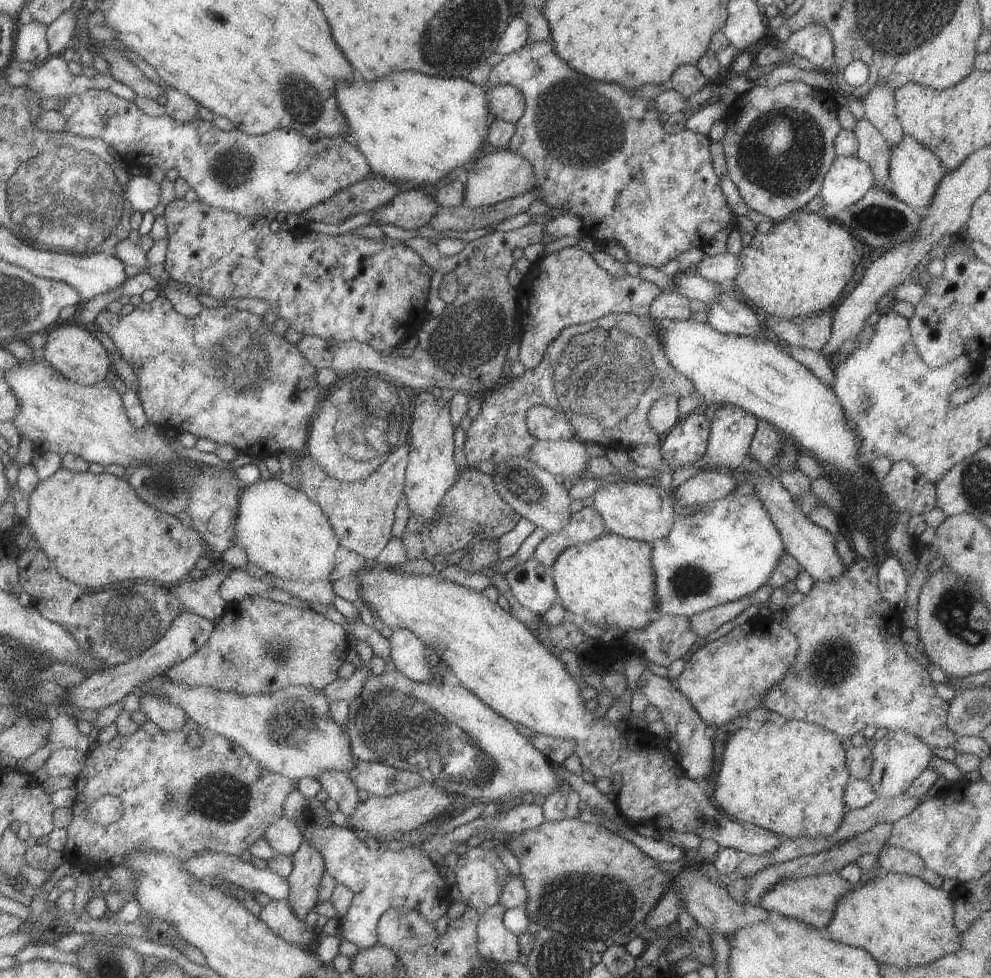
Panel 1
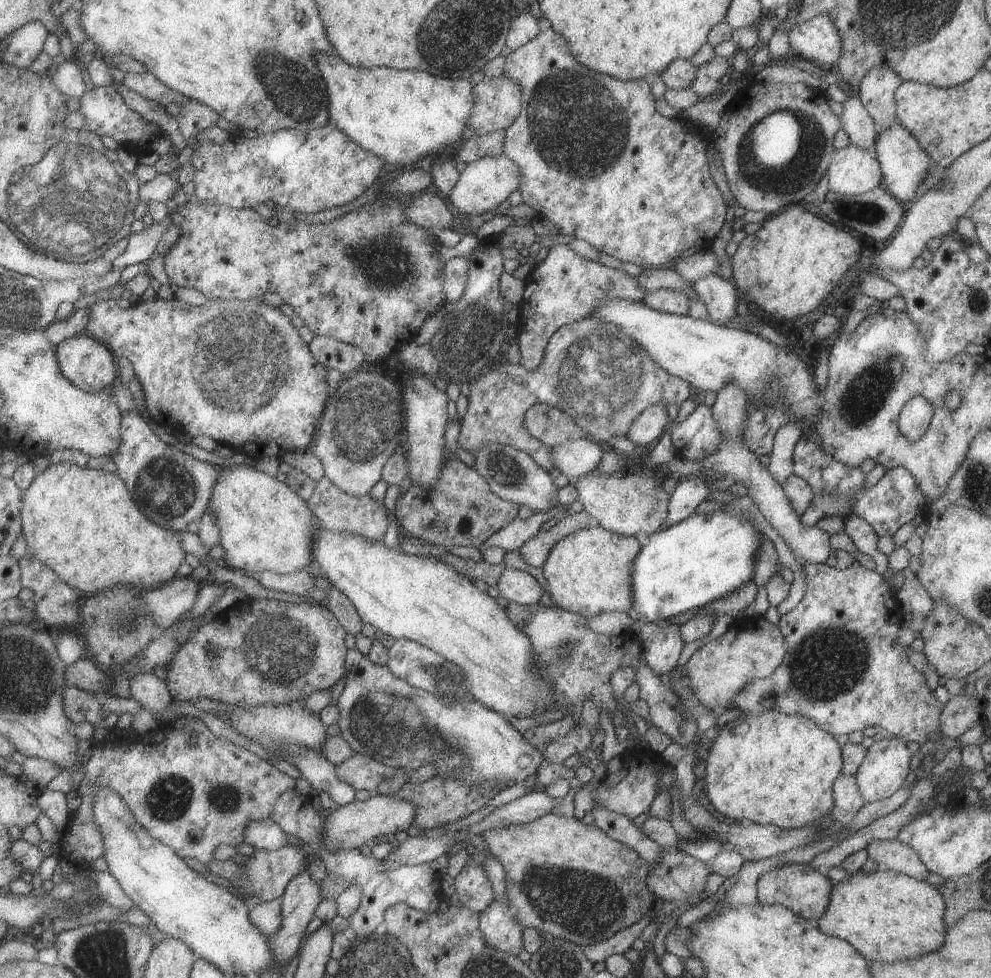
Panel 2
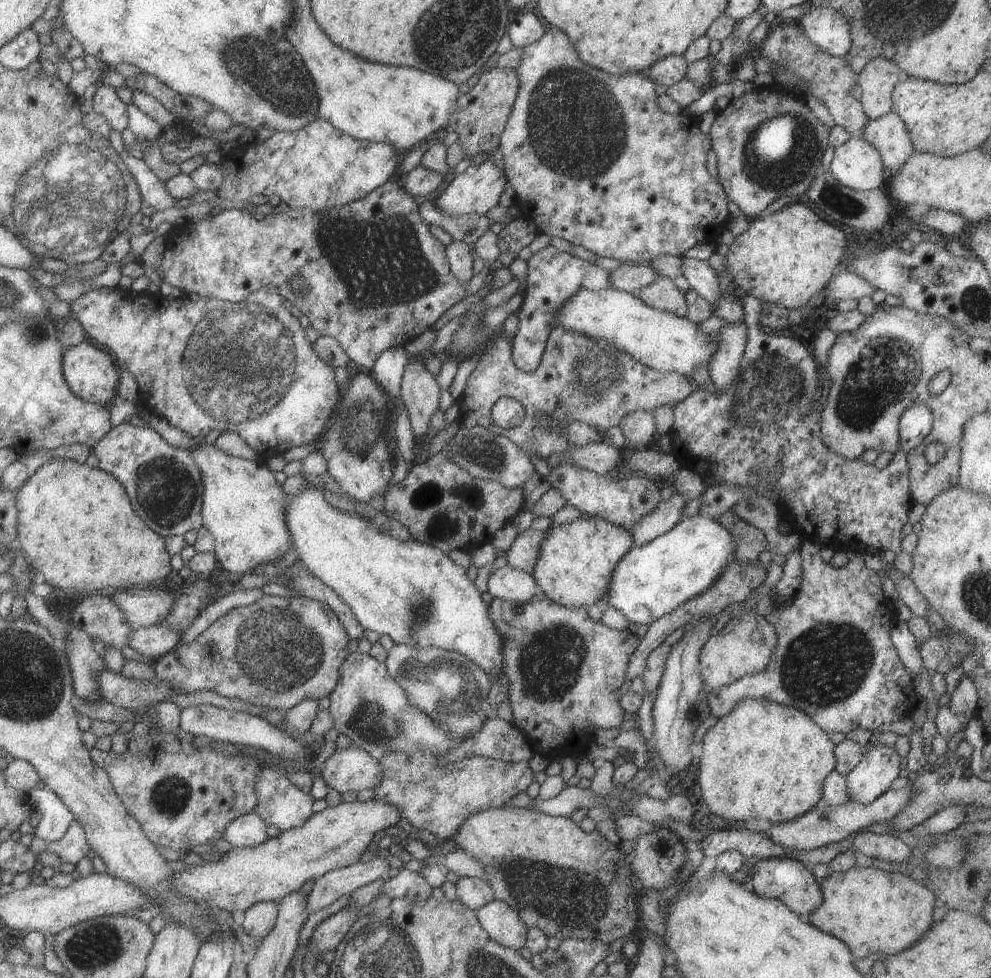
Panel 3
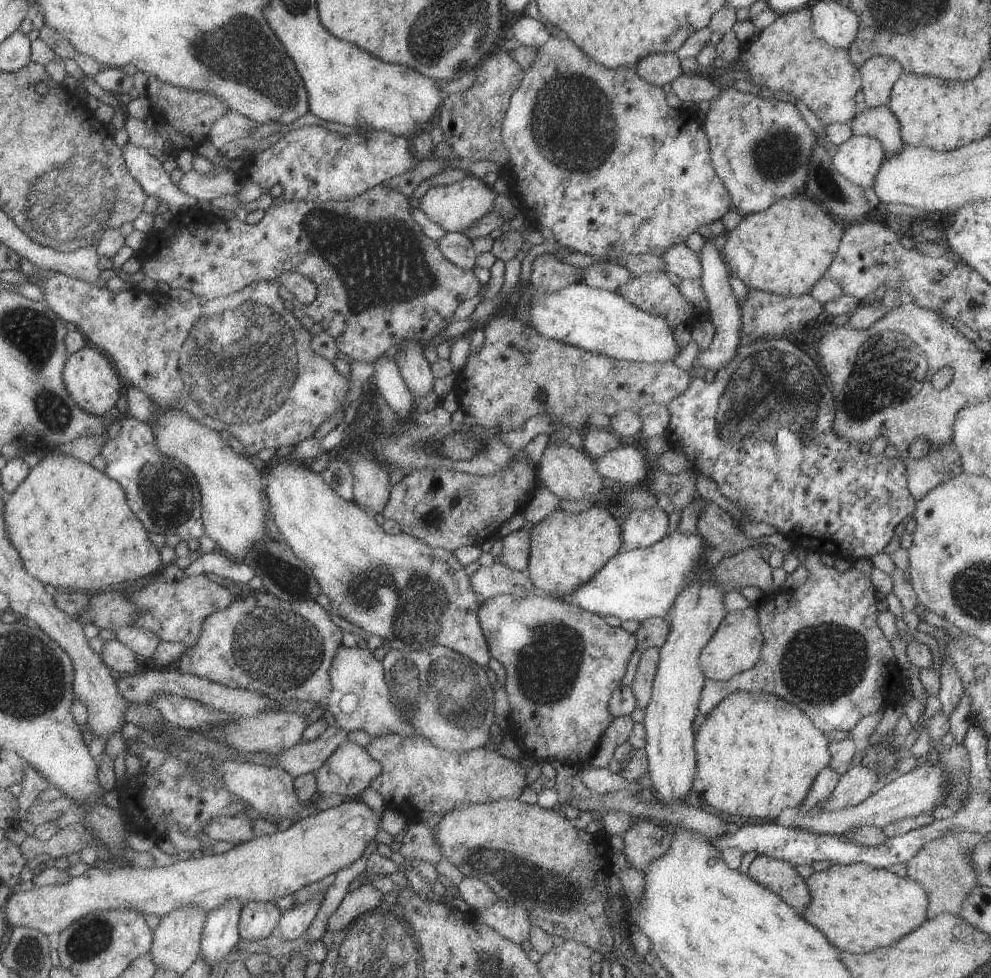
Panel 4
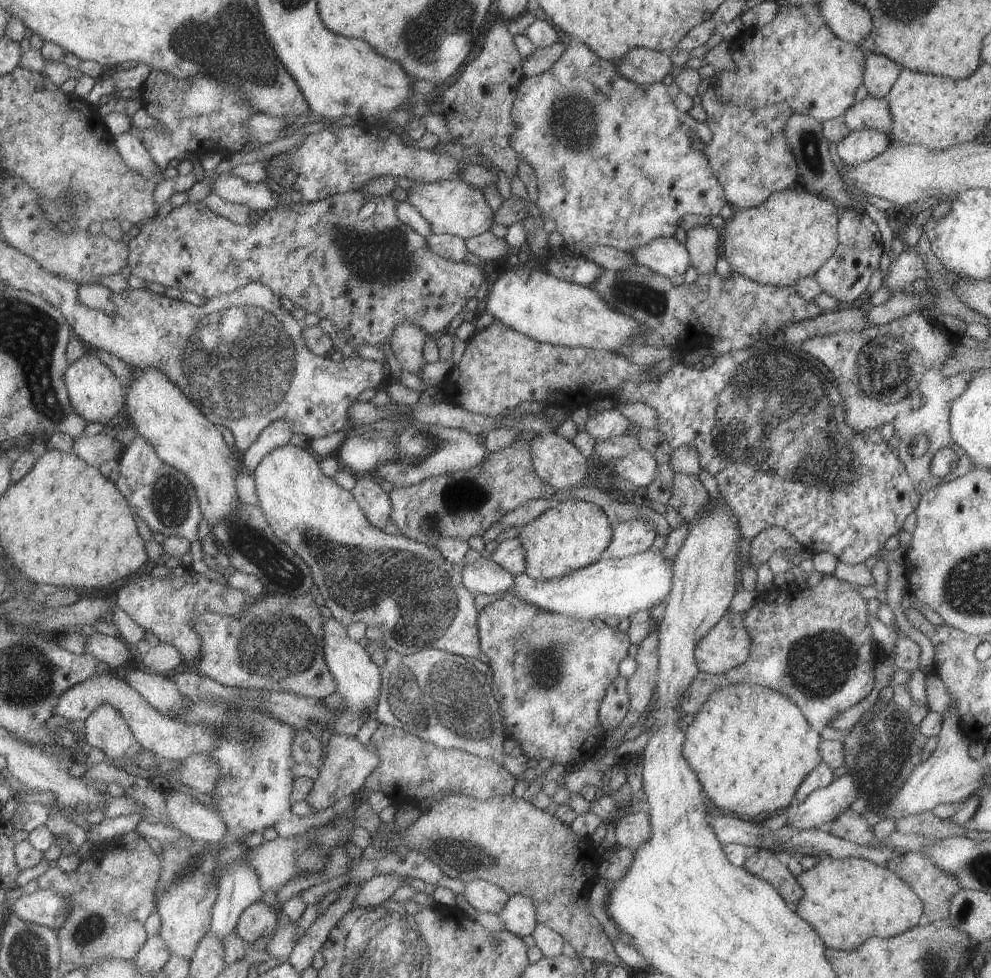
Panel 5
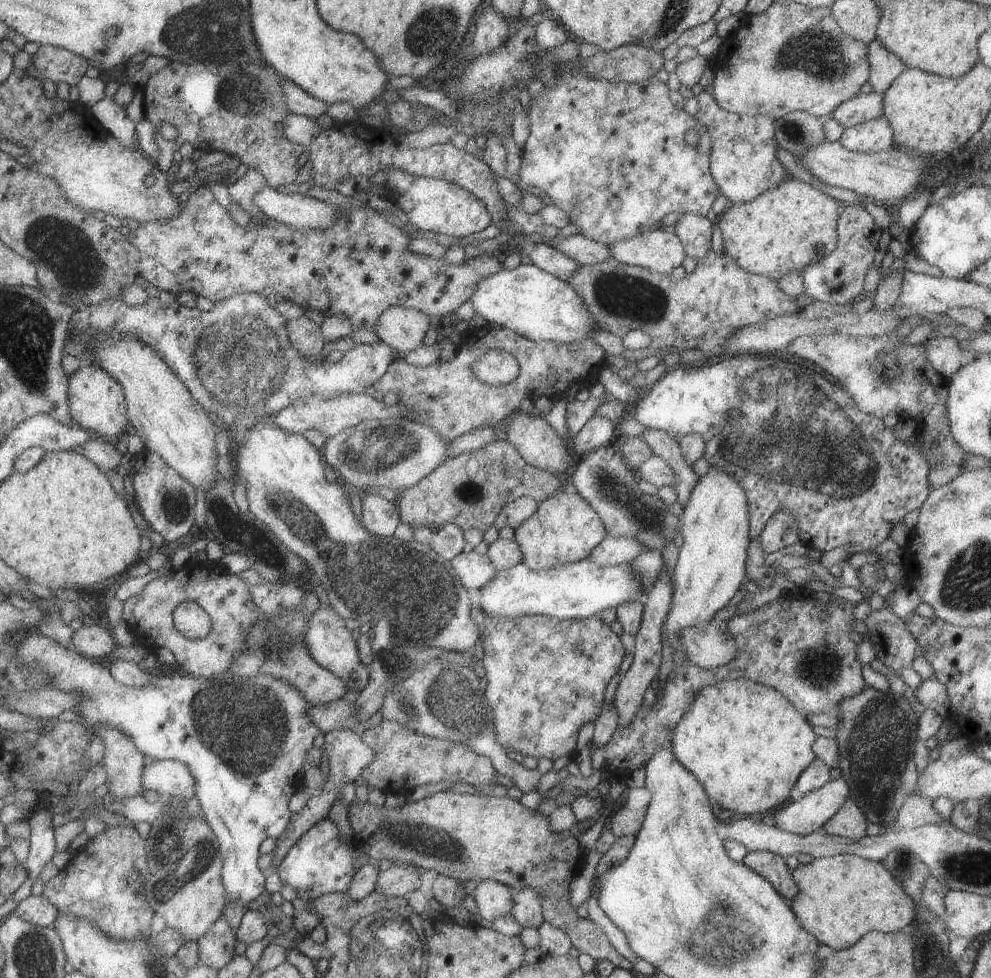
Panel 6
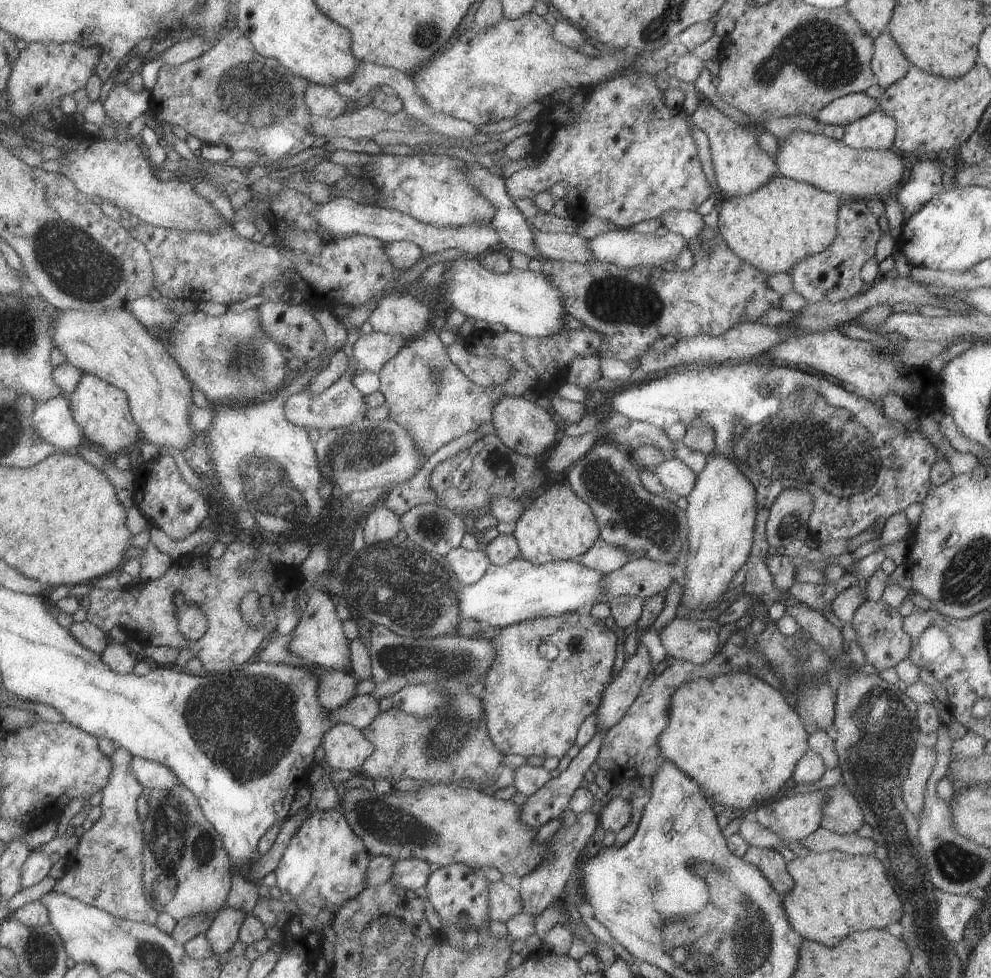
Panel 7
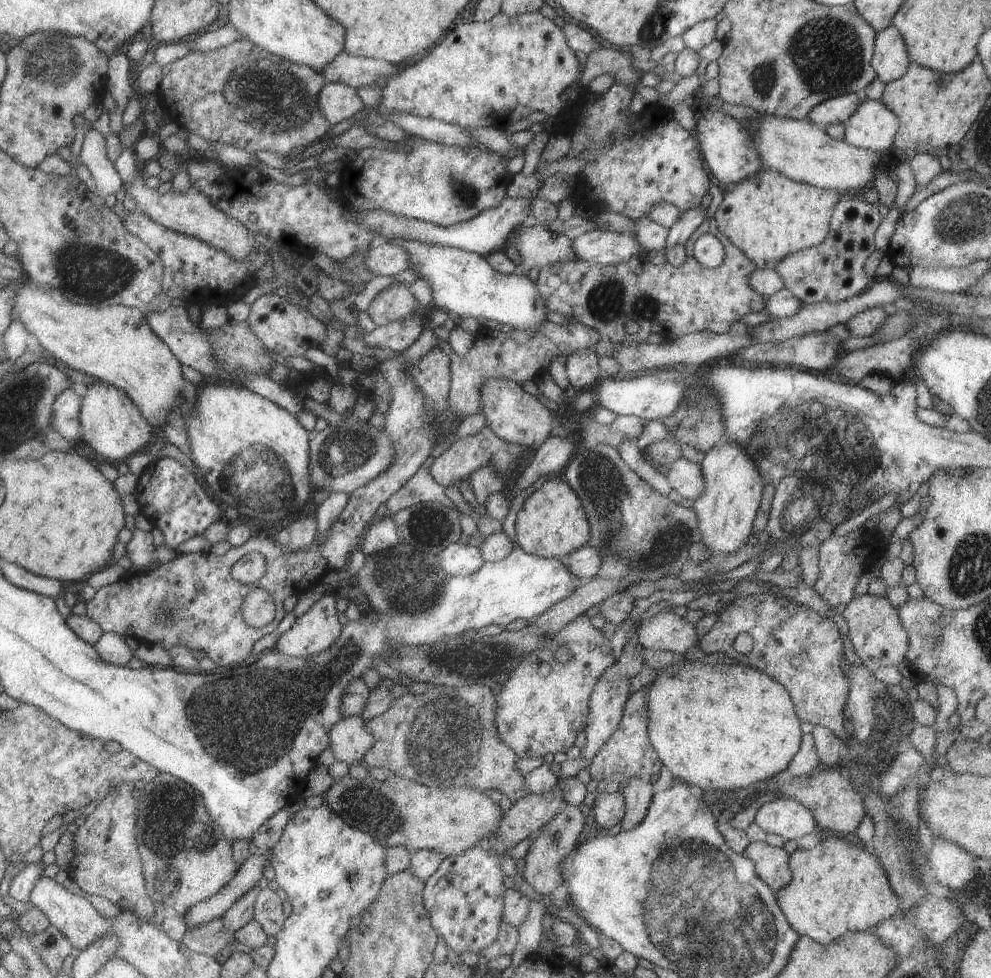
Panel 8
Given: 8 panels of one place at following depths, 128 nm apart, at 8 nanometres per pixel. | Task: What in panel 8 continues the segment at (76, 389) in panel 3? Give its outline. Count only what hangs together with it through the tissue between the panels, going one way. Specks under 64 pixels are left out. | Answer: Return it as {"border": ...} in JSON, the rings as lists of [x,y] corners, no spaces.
{"border":[[[97,380],[86,386],[86,392],[81,397],[79,422],[79,440],[83,440],[97,454],[113,462],[124,462],[134,454],[145,452],[158,436],[123,390]]]}

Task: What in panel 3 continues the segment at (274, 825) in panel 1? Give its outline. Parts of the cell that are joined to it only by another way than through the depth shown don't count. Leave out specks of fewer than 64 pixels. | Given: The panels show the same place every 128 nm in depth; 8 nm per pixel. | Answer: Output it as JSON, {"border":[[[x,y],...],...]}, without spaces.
{"border":[[[247,813],[237,818],[233,818],[223,834],[221,839],[230,844],[231,847],[253,847],[267,840],[266,824],[255,813]]]}

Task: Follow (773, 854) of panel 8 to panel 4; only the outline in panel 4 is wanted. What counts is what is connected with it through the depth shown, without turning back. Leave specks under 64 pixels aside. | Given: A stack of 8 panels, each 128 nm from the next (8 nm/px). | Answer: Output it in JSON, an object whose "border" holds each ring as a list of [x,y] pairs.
{"border":[[[759,854],[751,861],[745,874],[777,894],[798,913],[811,900],[805,879],[787,861]]]}

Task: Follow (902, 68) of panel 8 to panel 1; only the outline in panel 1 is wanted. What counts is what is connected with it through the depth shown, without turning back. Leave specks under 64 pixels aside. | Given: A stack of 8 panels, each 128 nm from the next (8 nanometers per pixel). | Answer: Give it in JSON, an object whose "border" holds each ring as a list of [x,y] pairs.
{"border":[[[887,82],[869,87],[861,100],[864,118],[879,130],[890,146],[897,146],[903,138],[903,129],[896,115],[894,91]]]}

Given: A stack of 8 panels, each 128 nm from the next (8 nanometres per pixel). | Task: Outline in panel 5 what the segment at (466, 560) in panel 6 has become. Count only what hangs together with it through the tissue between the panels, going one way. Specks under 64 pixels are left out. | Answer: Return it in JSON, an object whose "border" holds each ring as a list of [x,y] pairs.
{"border":[[[485,555],[472,563],[461,565],[463,586],[474,595],[506,594],[513,586],[513,575]]]}

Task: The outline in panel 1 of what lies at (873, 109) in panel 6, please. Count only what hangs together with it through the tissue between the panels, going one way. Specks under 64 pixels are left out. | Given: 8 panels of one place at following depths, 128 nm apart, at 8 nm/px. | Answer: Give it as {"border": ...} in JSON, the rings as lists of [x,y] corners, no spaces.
{"border":[[[903,134],[897,146],[890,146],[889,158],[891,194],[918,211],[926,210],[933,200],[937,184],[947,172],[941,162],[929,149],[921,146],[915,138],[907,134]]]}

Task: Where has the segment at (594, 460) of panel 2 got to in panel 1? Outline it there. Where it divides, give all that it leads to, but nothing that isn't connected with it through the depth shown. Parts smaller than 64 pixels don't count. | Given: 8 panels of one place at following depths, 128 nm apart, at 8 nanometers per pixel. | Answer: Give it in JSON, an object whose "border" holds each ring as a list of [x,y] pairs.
{"border":[[[575,437],[557,441],[534,440],[526,458],[554,476],[582,476],[587,473],[589,462],[585,445]]]}

